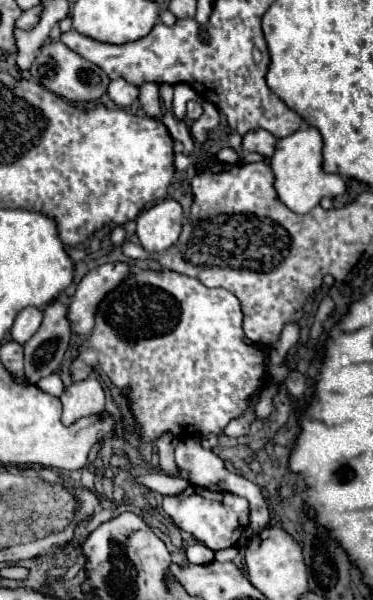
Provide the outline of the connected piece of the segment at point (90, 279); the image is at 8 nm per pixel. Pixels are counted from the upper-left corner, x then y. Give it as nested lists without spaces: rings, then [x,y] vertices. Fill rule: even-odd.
[[[124,262],[104,264],[90,270],[78,284],[76,294],[68,304],[68,322],[70,330],[80,336],[88,336],[92,330],[92,316],[96,312],[96,304],[104,292],[110,292],[128,276],[128,266]]]

